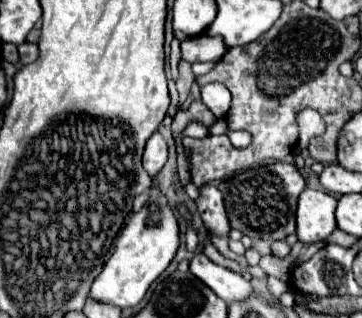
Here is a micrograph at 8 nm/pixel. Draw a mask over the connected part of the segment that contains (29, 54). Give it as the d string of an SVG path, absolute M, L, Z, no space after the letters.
M24 42L24 44L18 46L18 52L20 52L20 62L22 64L30 64L30 62L38 60L38 46L36 44Z

